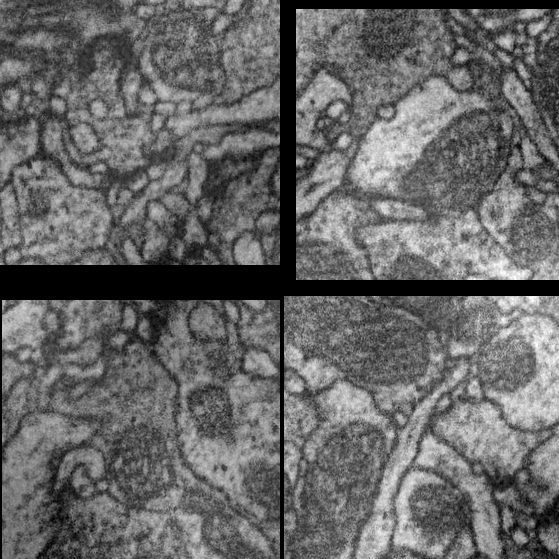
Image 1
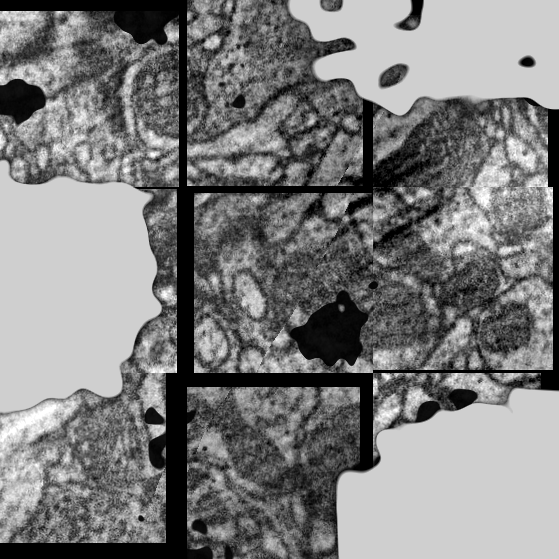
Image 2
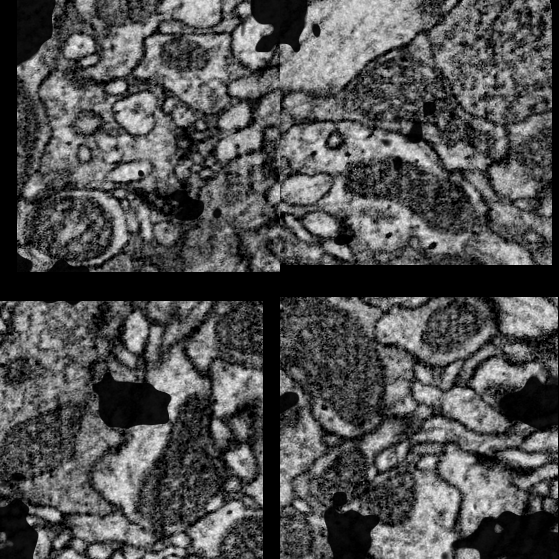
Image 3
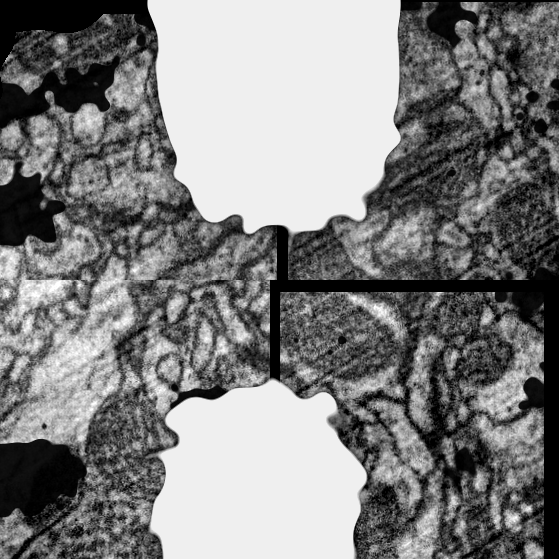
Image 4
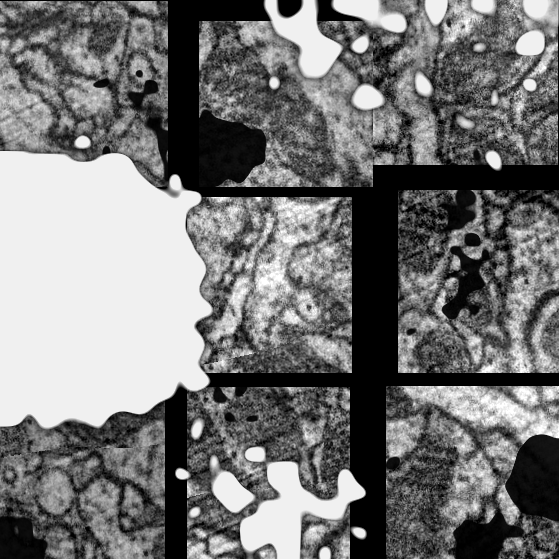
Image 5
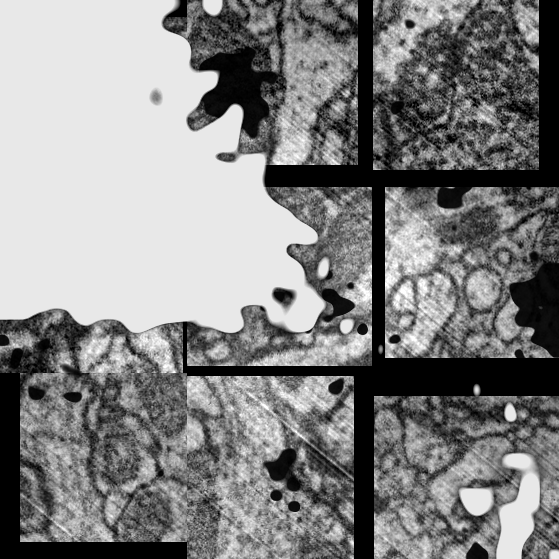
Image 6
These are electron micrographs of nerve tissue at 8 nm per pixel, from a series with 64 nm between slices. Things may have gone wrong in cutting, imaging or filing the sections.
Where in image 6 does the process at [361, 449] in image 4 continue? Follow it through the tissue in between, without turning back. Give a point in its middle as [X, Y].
[315, 4]

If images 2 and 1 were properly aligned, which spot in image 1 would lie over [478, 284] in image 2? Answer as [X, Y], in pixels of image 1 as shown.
[479, 321]

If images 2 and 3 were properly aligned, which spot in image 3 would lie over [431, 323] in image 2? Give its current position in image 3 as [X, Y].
[373, 427]

